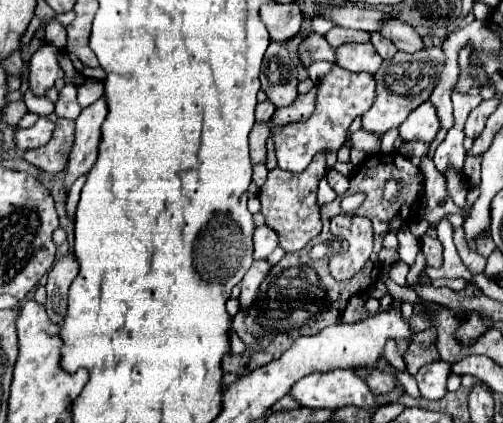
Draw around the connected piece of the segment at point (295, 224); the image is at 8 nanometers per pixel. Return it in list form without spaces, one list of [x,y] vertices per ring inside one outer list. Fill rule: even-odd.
[[[318,153],[312,163],[308,165],[306,171],[302,173],[288,173],[282,169],[272,169],[268,173],[266,183],[260,187],[260,203],[262,203],[262,215],[266,217],[266,225],[278,233],[280,247],[286,253],[302,251],[320,231],[322,231],[322,221],[320,221],[320,207],[316,203],[316,191],[318,191],[318,181],[326,173],[326,159],[324,153]],[[276,205],[280,207],[280,213],[276,215],[274,209]]]

